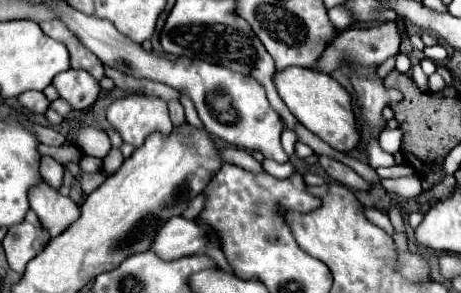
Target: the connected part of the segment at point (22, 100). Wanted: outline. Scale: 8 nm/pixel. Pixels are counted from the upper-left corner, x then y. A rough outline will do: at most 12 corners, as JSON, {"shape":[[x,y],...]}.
{"shape":[[23,92],[19,104],[45,114],[49,100],[43,92]]}

